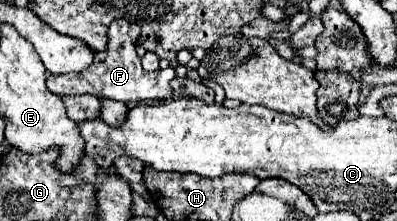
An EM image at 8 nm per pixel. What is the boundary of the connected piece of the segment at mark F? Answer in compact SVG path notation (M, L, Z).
M124 18L114 19L108 29L110 43L106 51L100 51L94 55L94 63L80 71L80 73L68 73L68 75L58 75L56 79L48 79L46 85L52 93L56 95L96 95L96 97L110 97L122 103L130 101L146 101L146 99L158 99L166 101L172 99L172 87L170 81L176 77L174 67L168 69L158 69L154 73L148 73L142 69L138 53L136 53L136 39L141 33L141 27L134 21Z

